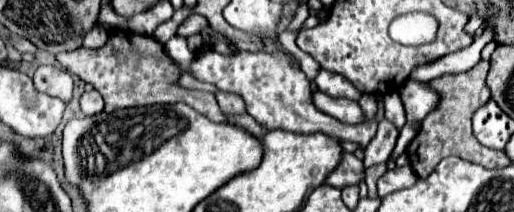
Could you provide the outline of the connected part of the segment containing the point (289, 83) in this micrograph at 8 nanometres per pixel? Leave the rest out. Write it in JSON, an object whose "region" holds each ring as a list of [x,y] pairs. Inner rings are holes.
{"region":[[[265,44],[265,52],[239,52],[233,58],[225,58],[213,50],[207,50],[205,56],[197,56],[191,64],[191,72],[197,80],[215,84],[219,90],[239,94],[245,100],[245,110],[251,114],[267,132],[271,130],[289,130],[289,132],[325,132],[339,140],[351,140],[365,148],[365,142],[377,132],[377,122],[367,122],[365,126],[349,126],[337,122],[337,118],[323,114],[311,100],[307,76],[289,64],[289,60],[271,44]]]}

